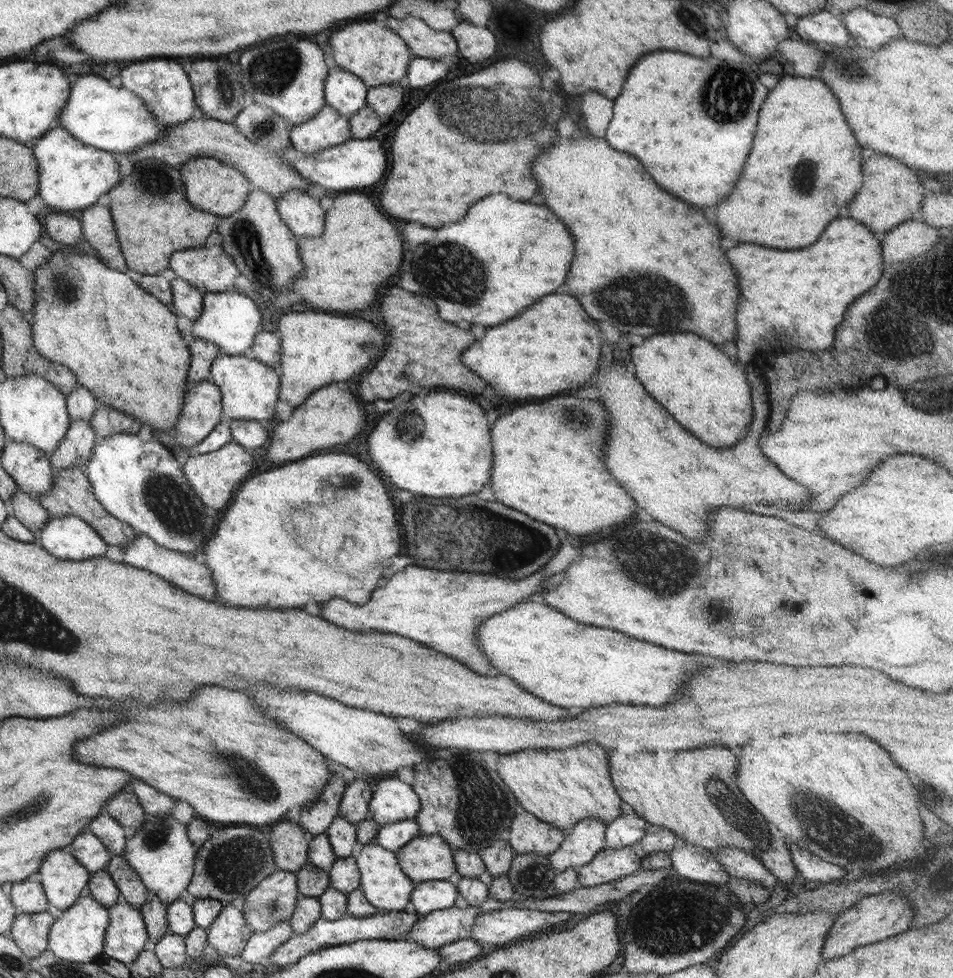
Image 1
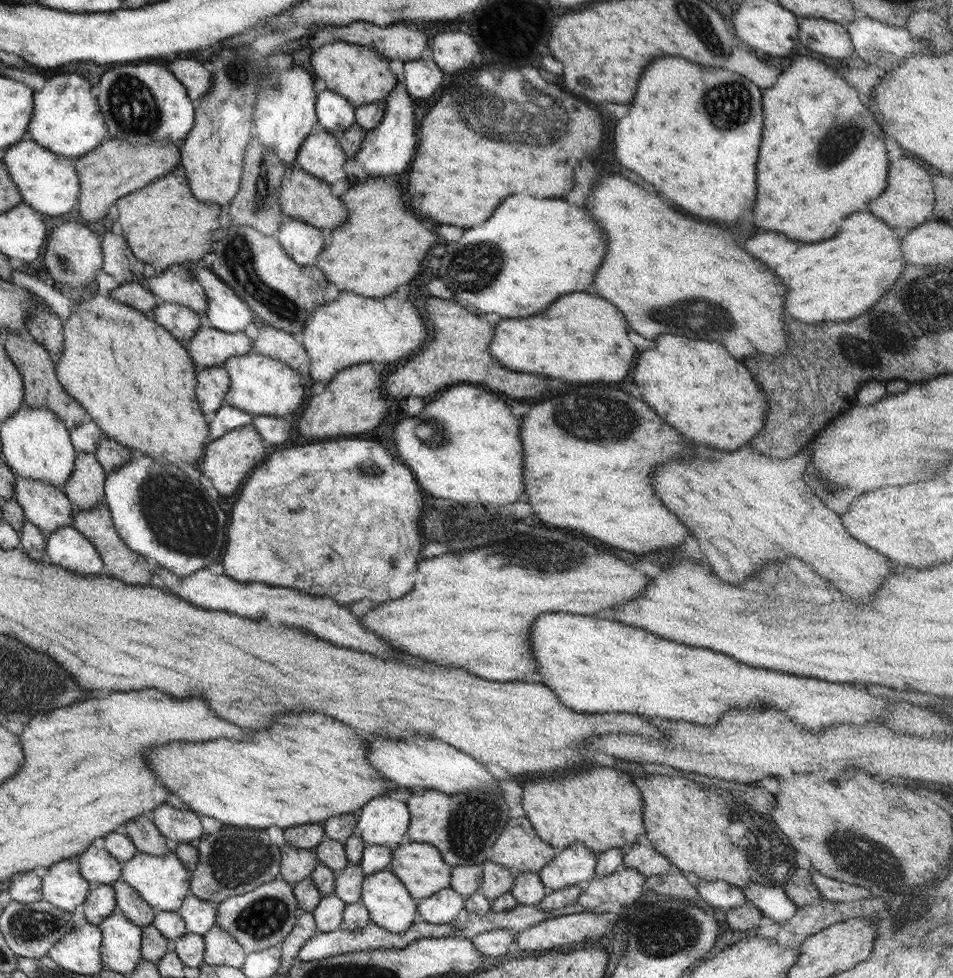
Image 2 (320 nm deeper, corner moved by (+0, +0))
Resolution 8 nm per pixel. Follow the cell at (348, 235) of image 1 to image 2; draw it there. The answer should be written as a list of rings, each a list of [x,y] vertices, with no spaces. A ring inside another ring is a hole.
[[[380,176],[368,177],[365,182],[350,186],[340,198],[346,205],[348,216],[344,224],[332,232],[332,244],[326,246],[318,257],[317,267],[324,270],[329,282],[341,291],[352,290],[366,298],[384,298],[396,292],[398,286],[408,284],[420,272],[420,264],[428,250],[436,244],[436,232],[430,228],[432,224],[410,212],[398,182],[388,182]]]

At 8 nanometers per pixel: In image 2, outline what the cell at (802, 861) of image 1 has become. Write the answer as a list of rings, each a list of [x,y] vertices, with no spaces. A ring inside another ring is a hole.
[[[813,868],[810,871],[811,879],[819,890],[822,899],[832,902],[852,902],[874,895],[870,889],[828,878]]]

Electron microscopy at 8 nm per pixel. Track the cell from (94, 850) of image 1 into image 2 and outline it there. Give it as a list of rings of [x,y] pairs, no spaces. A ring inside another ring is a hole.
[[[90,845],[76,859],[79,871],[88,882],[111,885],[120,878],[122,863],[104,849]]]

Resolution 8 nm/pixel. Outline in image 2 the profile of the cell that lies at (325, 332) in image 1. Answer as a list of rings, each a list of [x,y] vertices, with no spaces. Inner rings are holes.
[[[340,291],[337,300],[317,306],[302,331],[302,346],[312,362],[310,374],[318,382],[331,382],[336,373],[362,362],[394,362],[418,352],[428,340],[428,326],[412,300],[398,296],[362,298]]]

